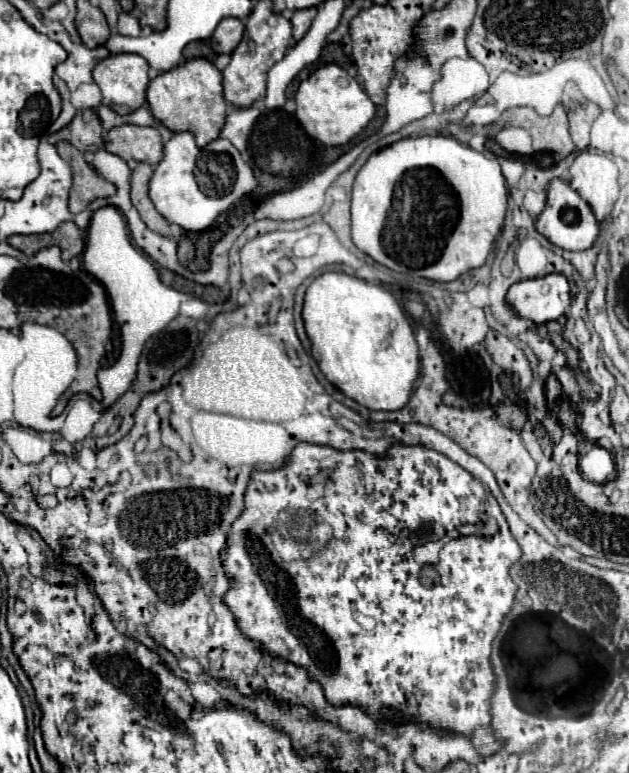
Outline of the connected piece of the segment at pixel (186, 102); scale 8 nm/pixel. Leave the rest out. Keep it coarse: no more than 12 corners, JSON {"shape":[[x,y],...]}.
{"shape":[[192,58],[150,80],[146,98],[198,146],[226,118],[222,72]]}

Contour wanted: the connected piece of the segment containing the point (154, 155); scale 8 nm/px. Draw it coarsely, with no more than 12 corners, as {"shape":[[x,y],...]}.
{"shape":[[152,126],[112,128],[108,152],[156,166],[164,142]]}

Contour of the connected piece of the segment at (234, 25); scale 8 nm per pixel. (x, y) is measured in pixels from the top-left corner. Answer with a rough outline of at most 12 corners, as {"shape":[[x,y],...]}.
{"shape":[[224,18],[212,34],[216,54],[230,54],[244,36],[244,22]]}

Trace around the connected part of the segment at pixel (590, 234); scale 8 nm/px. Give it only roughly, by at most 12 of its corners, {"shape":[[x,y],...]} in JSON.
{"shape":[[566,180],[548,186],[534,228],[562,250],[586,250],[600,232]]}

